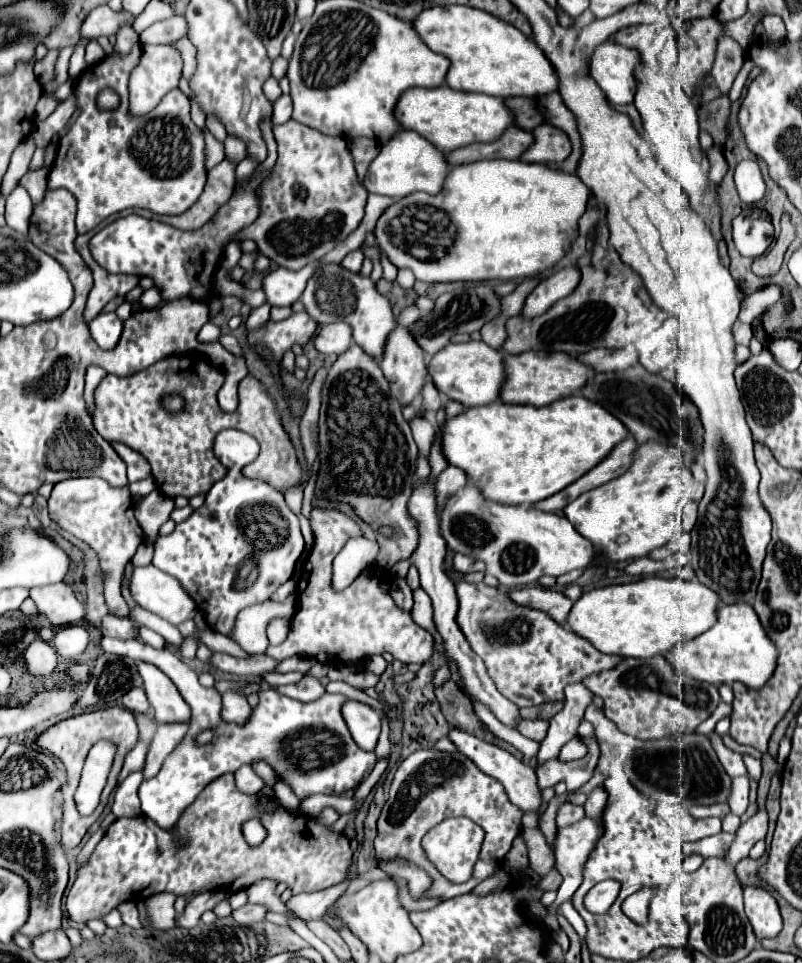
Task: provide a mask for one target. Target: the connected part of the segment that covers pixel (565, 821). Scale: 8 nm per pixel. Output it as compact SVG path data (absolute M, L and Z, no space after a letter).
M564 804L558 812L558 818L556 818L556 824L558 826L570 826L570 824L576 824L580 822L580 818L584 818L586 810L584 806L578 806L578 804Z

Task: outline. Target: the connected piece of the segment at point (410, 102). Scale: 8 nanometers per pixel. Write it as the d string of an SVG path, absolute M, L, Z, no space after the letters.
M448 86L410 88L408 94L398 100L396 118L404 130L422 134L446 154L474 142L494 142L504 130L508 130L508 126L514 126L514 112L506 106L504 98L458 92Z

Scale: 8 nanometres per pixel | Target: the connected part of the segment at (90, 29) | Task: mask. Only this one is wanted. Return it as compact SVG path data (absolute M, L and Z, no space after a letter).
M98 6L94 8L84 24L82 24L82 36L84 38L98 38L98 36L116 36L122 26L132 26L136 16L128 14L126 10L114 12L110 6Z

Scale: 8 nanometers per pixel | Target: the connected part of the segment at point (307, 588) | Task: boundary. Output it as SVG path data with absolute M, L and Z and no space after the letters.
M312 508L310 524L314 530L314 546L304 562L304 570L302 570L302 576L298 582L300 608L292 618L292 630L288 634L288 638L280 646L270 646L266 650L266 654L270 654L276 660L284 660L284 658L300 654L300 656L310 656L328 666L348 666L348 664L362 662L368 656L386 654L386 652L390 652L396 660L400 660L404 664L428 662L428 658L432 658L432 654L434 654L434 638L432 638L432 634L428 634L424 628L420 628L412 620L408 610L402 610L400 606L396 606L392 596L382 588L382 584L384 584L382 578L386 578L386 572L374 570L370 574L360 574L348 588L344 588L340 592L332 588L332 560L336 558L336 554L344 548L344 544L350 538L362 536L362 530L360 530L356 518L346 516L344 512L332 510L332 508Z

